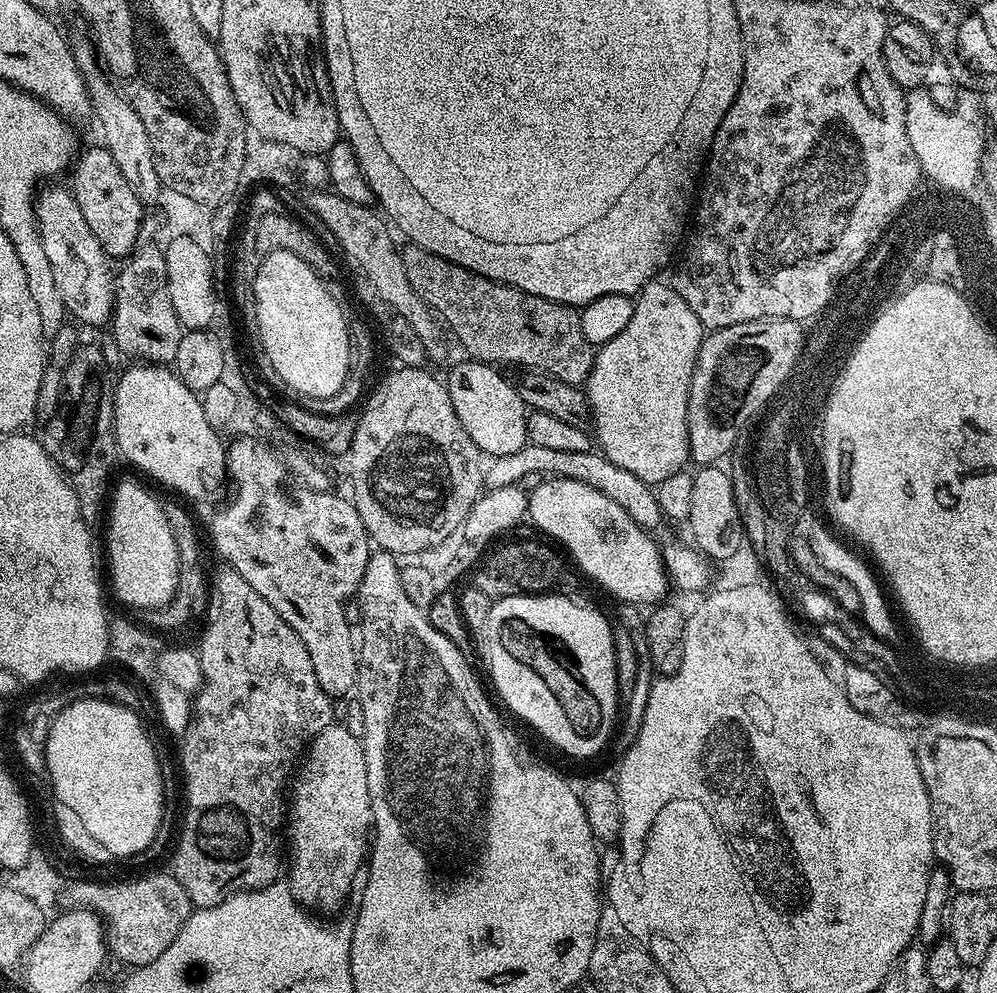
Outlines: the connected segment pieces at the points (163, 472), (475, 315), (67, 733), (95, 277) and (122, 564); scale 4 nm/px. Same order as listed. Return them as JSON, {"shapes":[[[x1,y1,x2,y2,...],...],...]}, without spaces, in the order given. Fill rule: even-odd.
{"shapes":[[[136,362,133,368,119,373,114,384,114,430,119,455,124,456,136,468,141,468,148,476,153,476,160,484,189,496,192,500,216,500,226,492,228,475,228,453,225,441,220,441,221,433,206,422,202,414,200,396,186,387,176,377,171,367,156,363]],[[405,243,400,253,402,258,402,266,406,266,406,278,410,278,410,286,417,294,428,304,428,307,435,310,442,317,443,323,450,329,456,336,460,336,460,340,464,343,464,348,469,357,474,360,480,360,483,364,490,364,493,366,505,366,504,364,517,364,520,368,528,368,524,370,531,370,536,374,543,374,552,376,554,379,561,380,564,383,573,385,583,385,587,381,590,370,592,369,592,358,594,355,593,345,588,343,585,334,582,332,580,325,580,312,575,307,559,304,553,300,546,298,538,298,534,294,526,294,517,288,511,288,508,284,499,284,485,276,474,274,470,270,466,270,462,266,458,266,454,262,446,262,446,258,438,258,438,254,430,254,430,250,422,250,422,246,417,244]],[[76,698,50,720,45,742,46,776,52,779,52,788,60,795,59,803,68,804,86,822,86,830,110,850,113,858,146,851,155,842,164,816,164,776,160,773,160,760,138,717,135,711,114,701]],[[67,187,46,188,34,201,36,226,40,230,40,245,42,250,46,250,46,259,50,261,50,270,54,273,54,282,58,282,58,290,62,294,64,311,71,319,73,316,92,328,105,326,111,321,115,306,113,261,106,250,102,250,98,238,94,238,71,191]],[[132,480,122,481,114,492,115,488,106,516,112,588,117,598,132,608,162,608,171,602,179,578,179,552,164,513,164,504]]]}

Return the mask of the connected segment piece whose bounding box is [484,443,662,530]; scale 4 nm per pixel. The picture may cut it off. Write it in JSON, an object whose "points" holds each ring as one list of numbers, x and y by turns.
{"points":[[526,443,522,446,522,450,509,456,497,456,487,465,484,473,484,488,519,485,524,482,520,480,526,479,527,476,582,482,593,490,598,490,598,494,606,494,610,502,618,502,618,506,622,506,622,510,626,510,626,514,634,518,639,528,653,530,652,528,662,524,660,507,656,501,653,485,642,482,642,478,634,478,634,474,630,474,630,470,622,470,622,466,614,466,614,462,610,462,599,450,587,452,549,450,546,446]]}

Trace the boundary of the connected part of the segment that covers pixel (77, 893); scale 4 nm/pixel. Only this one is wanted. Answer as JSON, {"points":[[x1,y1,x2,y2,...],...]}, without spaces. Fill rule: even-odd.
{"points":[[164,872,124,880,121,884,72,884,69,888,67,885,69,905,89,908,103,920,109,953,128,964,129,969,141,968,159,958,192,917,194,905,186,890,182,890,182,882]]}

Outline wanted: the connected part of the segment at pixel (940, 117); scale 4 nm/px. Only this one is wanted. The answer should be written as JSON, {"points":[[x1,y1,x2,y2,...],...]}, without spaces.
{"points":[[927,87,911,89,905,95,904,101,906,102,906,134,910,134,910,146,914,146,914,154,918,159,923,160,928,172,950,188,967,188,968,185,973,185,976,177,976,156,981,156,981,135,977,135,971,119,968,116,942,110,942,106,938,106,938,102,930,98]]}

